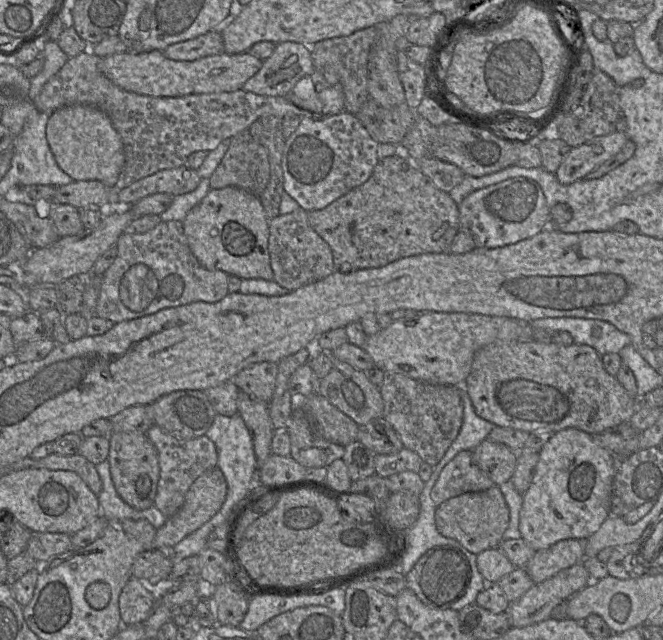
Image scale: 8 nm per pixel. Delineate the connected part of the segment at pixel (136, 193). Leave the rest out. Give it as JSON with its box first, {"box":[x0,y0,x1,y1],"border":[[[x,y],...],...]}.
{"box":[118,165,201,204],"border":[[[187,165],[163,169],[128,186],[119,185],[118,202],[133,204],[148,195],[156,193],[174,196],[186,194],[195,190],[200,180],[201,177],[197,170]]]}

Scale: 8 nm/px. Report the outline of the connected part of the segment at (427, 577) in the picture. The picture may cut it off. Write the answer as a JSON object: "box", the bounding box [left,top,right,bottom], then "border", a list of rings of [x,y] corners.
{"box":[406,540,487,611],"border":[[[455,540],[454,545],[438,543],[416,562],[406,575],[406,586],[427,606],[434,609],[459,611],[475,603],[476,597],[487,585],[476,565],[477,555]]]}

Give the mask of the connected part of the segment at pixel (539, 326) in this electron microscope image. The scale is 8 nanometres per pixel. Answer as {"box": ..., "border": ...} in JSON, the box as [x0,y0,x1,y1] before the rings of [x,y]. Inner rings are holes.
{"box":[530,317,631,354],"border":[[[555,317],[530,321],[536,330],[547,332],[566,331],[575,344],[587,345],[598,354],[619,353],[622,348],[631,344],[631,338],[609,322],[598,319]]]}

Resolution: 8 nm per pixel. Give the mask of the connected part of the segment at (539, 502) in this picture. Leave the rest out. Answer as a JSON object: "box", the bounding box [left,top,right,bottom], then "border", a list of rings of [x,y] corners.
{"box":[519,428,617,551],"border":[[[577,428],[554,433],[539,450],[529,488],[523,494],[519,530],[535,551],[565,539],[588,539],[611,515],[612,485],[617,457]]]}

